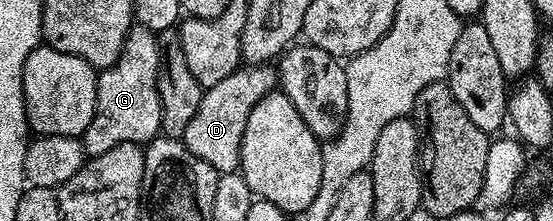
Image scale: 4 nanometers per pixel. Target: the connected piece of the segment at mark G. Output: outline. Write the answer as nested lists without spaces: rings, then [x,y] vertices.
[[[137,22],[130,25],[130,33],[126,39],[126,45],[124,50],[120,54],[120,58],[112,66],[101,69],[98,72],[98,85],[96,86],[96,110],[94,111],[94,117],[92,122],[88,122],[88,126],[83,130],[80,137],[82,142],[82,149],[85,150],[87,157],[99,156],[105,154],[107,150],[112,150],[112,146],[120,146],[121,144],[141,144],[143,146],[150,143],[161,133],[162,130],[162,107],[160,106],[160,90],[158,89],[158,72],[162,69],[162,50],[158,42],[156,33],[152,30],[148,30],[148,26],[139,24]]]

